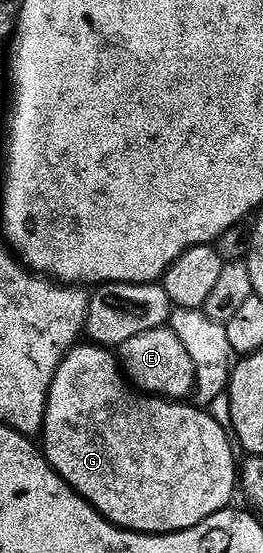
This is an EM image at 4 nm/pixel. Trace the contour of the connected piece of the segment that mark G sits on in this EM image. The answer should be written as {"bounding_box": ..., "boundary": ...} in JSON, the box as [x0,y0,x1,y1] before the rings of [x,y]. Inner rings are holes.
{"bounding_box":[43,344,239,534],"boundary":[[[78,344],[66,354],[55,372],[55,380],[49,389],[49,403],[45,413],[45,428],[43,453],[45,459],[53,466],[53,471],[59,475],[76,494],[81,494],[114,526],[122,530],[134,530],[137,534],[178,534],[180,530],[195,528],[203,520],[226,509],[233,498],[233,493],[239,490],[239,461],[231,454],[229,443],[230,431],[224,430],[210,416],[208,409],[186,404],[181,400],[170,400],[160,396],[142,396],[131,388],[119,361],[118,355],[112,349],[92,344]]]}

